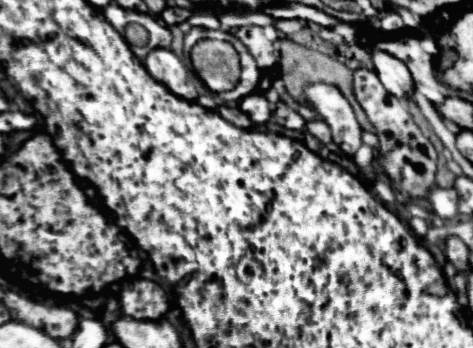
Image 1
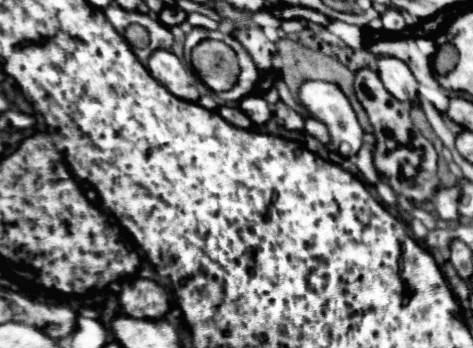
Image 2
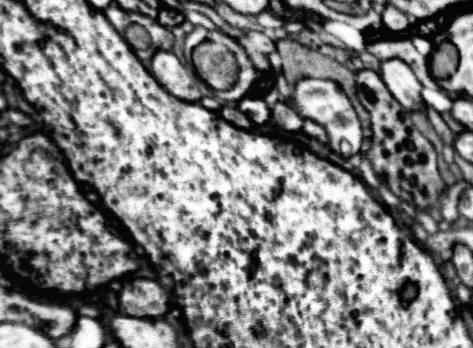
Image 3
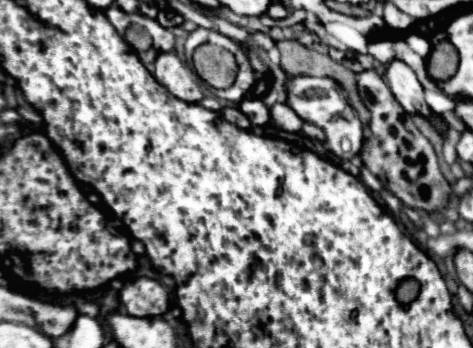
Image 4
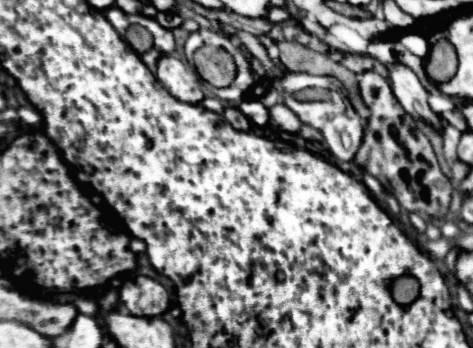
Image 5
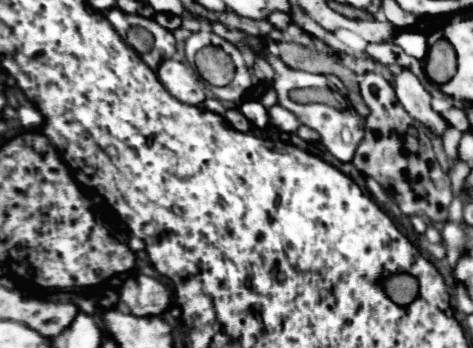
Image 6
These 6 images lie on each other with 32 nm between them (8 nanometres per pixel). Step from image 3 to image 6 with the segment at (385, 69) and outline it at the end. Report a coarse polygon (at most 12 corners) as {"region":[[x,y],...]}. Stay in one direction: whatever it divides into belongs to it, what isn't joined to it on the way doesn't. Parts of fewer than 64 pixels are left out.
{"region":[[402,68],[394,92],[404,110],[442,136],[446,120],[432,110],[420,80]]}

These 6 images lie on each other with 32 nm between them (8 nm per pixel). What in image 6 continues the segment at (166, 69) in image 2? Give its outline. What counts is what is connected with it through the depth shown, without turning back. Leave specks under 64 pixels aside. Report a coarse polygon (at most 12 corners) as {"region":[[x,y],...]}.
{"region":[[168,58],[156,74],[176,100],[198,106],[206,96],[190,66]]}

